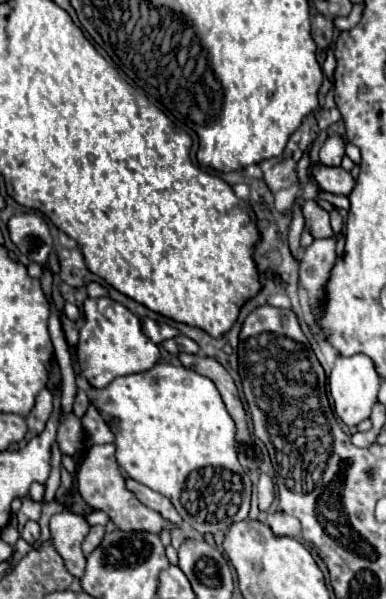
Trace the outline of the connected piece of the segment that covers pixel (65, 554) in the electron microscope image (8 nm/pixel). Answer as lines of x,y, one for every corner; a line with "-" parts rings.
68,510
54,514
50,520
52,544
54,544
56,552
60,552
68,572
76,578
80,578
84,574
84,566
86,566
86,558
80,550
80,544
82,544
84,536
88,534
88,528
90,526
82,516
72,514

